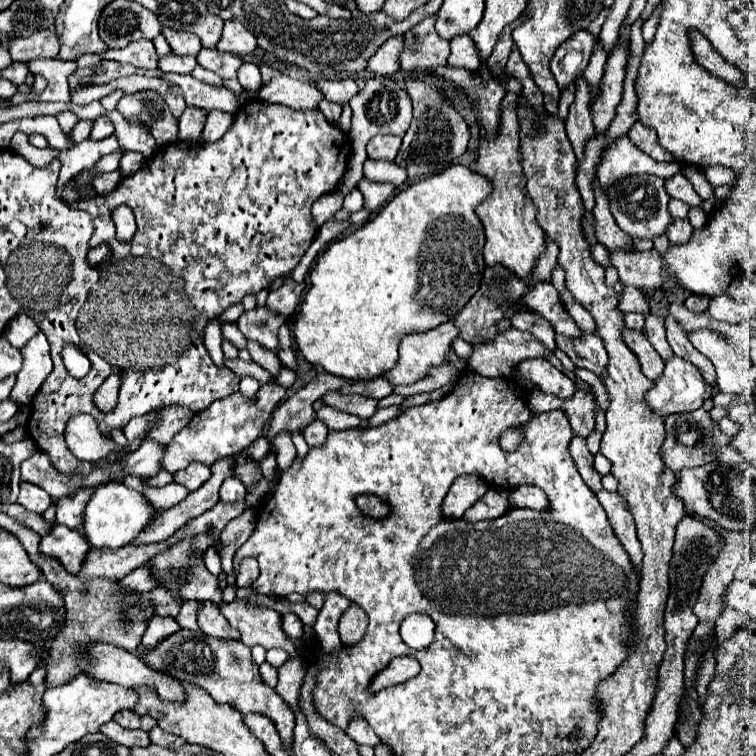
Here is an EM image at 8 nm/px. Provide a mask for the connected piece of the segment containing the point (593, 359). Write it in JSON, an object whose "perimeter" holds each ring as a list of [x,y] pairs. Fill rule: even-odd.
{"perimeter":[[[557,335],[557,347],[561,347],[567,353],[567,357],[575,363],[575,367],[587,369],[597,377],[605,375],[605,365],[609,357],[605,353],[603,341],[597,335],[583,335],[581,339]]]}

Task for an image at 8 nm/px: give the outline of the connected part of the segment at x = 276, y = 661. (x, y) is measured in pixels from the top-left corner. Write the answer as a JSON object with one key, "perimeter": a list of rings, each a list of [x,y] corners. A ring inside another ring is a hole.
{"perimeter":[[[280,648],[268,650],[266,653],[266,661],[277,668],[283,665],[288,659],[289,656],[286,651]]]}

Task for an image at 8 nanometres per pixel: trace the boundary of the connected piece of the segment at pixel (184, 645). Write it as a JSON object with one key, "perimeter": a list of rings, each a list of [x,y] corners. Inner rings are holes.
{"perimeter":[[[181,629],[175,635],[161,641],[153,651],[145,651],[143,647],[137,649],[139,655],[147,665],[153,669],[161,669],[163,673],[187,681],[193,685],[199,685],[205,689],[217,703],[221,705],[233,705],[241,715],[247,713],[261,713],[269,717],[283,741],[283,745],[293,743],[293,727],[295,727],[295,713],[291,707],[277,695],[275,689],[263,683],[259,675],[257,663],[251,659],[251,651],[241,641],[227,641],[227,639],[215,639],[201,631],[187,631]]]}

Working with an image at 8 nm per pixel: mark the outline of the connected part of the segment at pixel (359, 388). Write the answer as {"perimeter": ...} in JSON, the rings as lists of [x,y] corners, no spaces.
{"perimeter":[[[377,377],[375,381],[365,381],[365,383],[347,383],[339,389],[341,393],[363,393],[373,399],[383,399],[393,393],[393,385],[385,377]]]}

